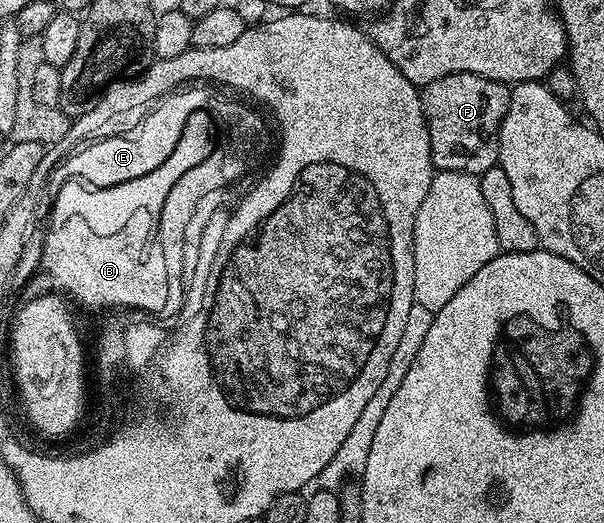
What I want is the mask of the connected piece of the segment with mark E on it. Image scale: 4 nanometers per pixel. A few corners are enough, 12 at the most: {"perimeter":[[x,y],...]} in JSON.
{"perimeter":[[190,87],[159,97],[142,121],[79,148],[88,185],[141,181],[174,157],[212,97]]}

